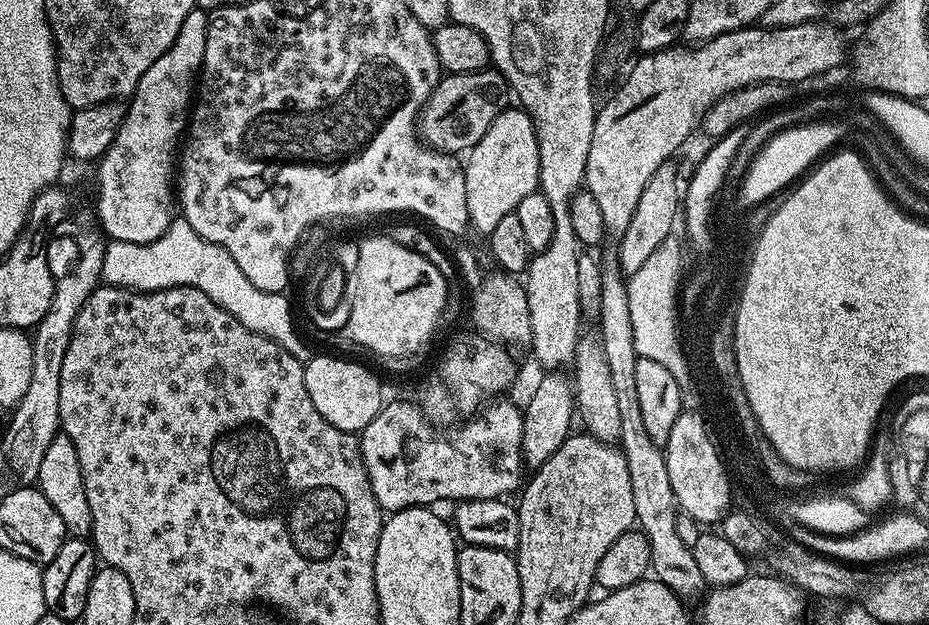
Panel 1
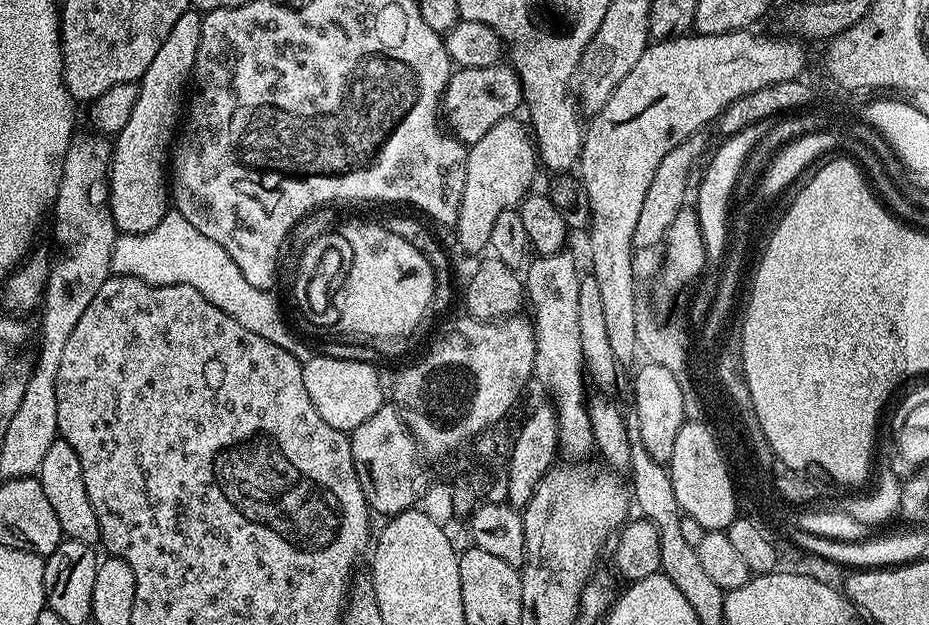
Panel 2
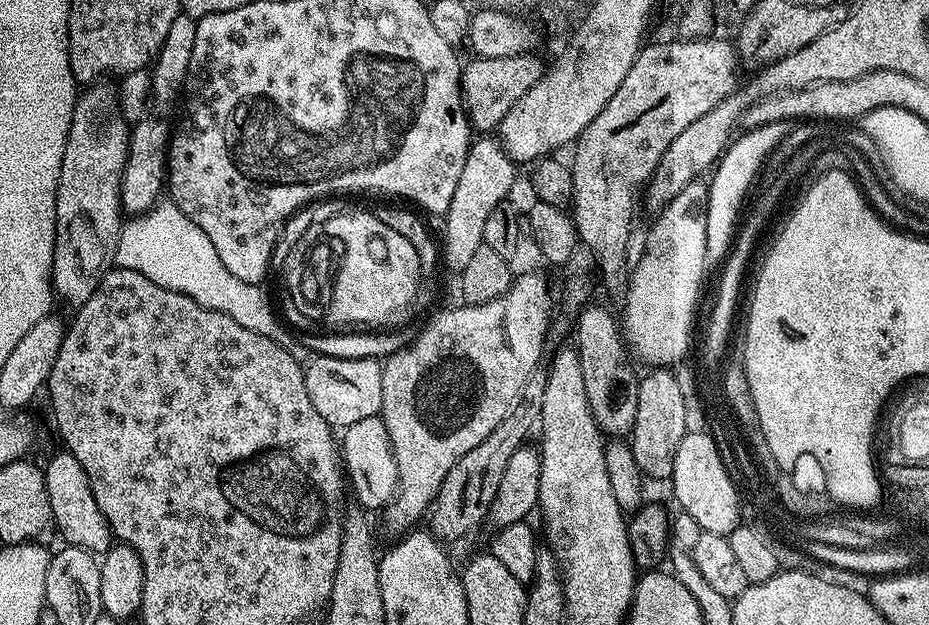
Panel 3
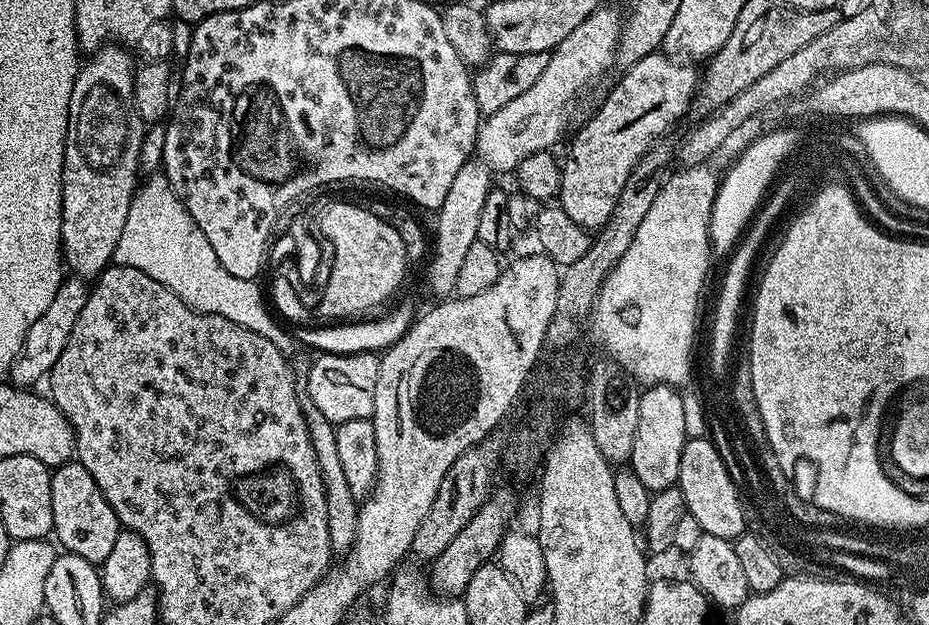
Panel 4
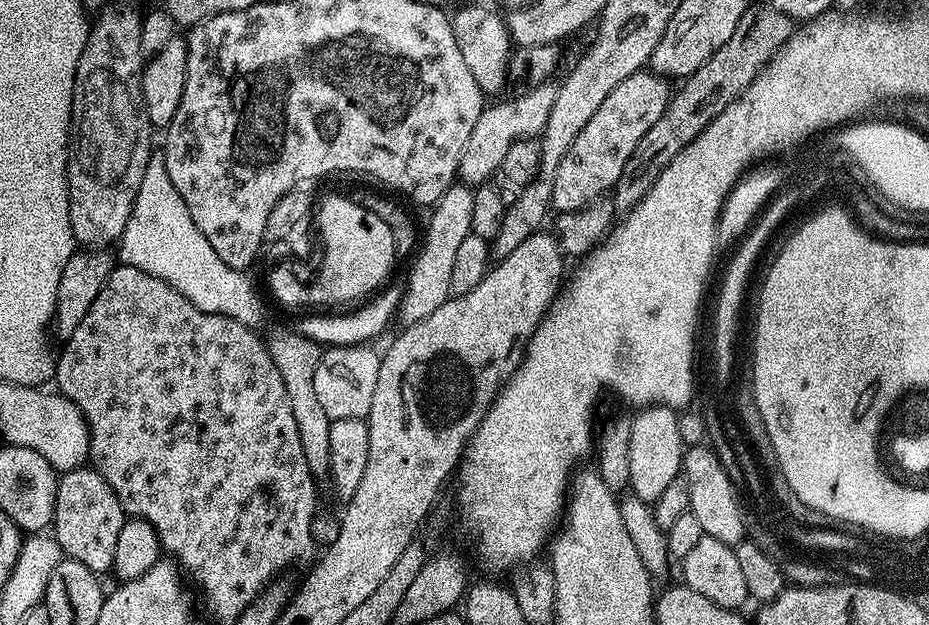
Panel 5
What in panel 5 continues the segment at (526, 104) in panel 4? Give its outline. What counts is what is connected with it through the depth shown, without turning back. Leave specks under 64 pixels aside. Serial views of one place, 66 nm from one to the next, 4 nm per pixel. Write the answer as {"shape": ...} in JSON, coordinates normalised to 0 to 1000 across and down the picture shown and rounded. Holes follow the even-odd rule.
{"shape":[[[587,131],[569,139],[568,147],[555,154],[552,160],[543,160],[539,166],[522,171],[521,179],[510,195],[510,208],[506,214],[506,227],[502,227],[502,240],[497,240],[493,282],[505,298],[516,298],[531,286],[530,280],[538,275],[540,259],[545,253],[545,240],[555,224],[580,219],[588,202],[588,189],[592,189],[592,173],[596,170],[600,136]]]}

